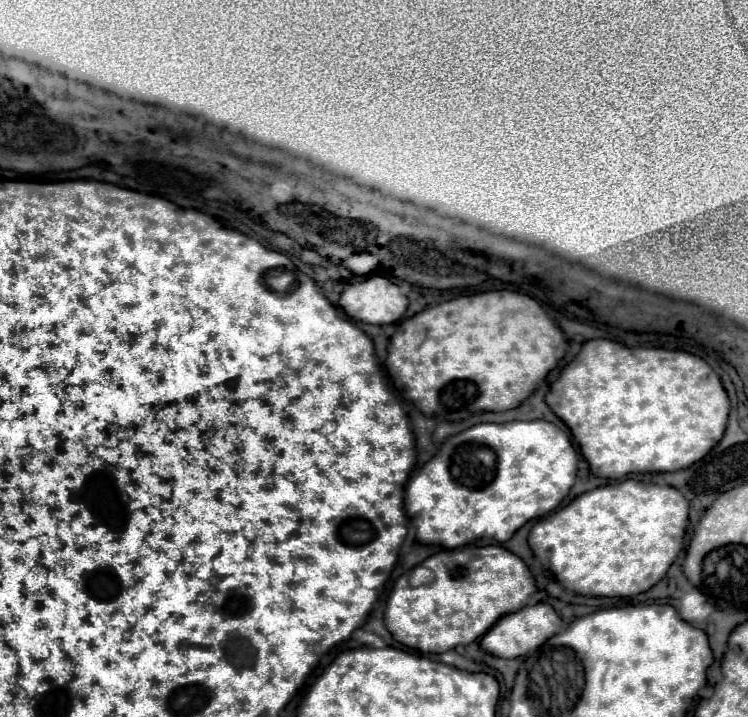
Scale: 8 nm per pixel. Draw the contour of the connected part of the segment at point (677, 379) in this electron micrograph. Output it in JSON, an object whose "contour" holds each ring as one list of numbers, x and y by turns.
{"contour":[[595,338,595,340,587,340,581,348,581,352,561,370,561,376,551,384,547,396,545,396,547,406,571,428,583,458,589,462,589,468,595,476,599,478,621,478,627,476,631,472,675,472,681,468,689,468,689,464,695,464,697,460,701,460,701,456,705,456,715,444,717,440,721,440,725,426,727,426,727,418,729,418,729,398,725,388,721,386,719,376,713,372,713,368,687,352,681,350,665,350,665,348,627,348,619,342,613,340,605,340,605,338]]}

